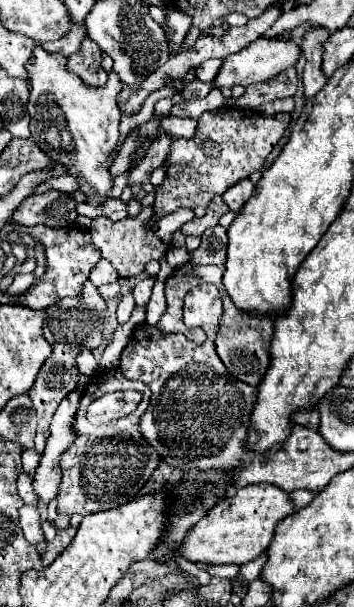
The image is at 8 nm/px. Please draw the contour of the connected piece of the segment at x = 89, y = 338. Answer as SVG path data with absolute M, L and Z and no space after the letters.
M84 282L82 292L74 298L64 298L52 306L46 308L46 320L42 326L42 334L52 346L52 354L46 358L42 364L38 378L34 386L28 390L30 400L34 402L36 414L38 414L38 432L36 432L36 450L42 454L44 442L50 420L58 408L58 404L68 396L76 384L78 384L78 368L76 368L76 356L82 350L94 350L102 344L102 324L104 324L104 314L106 314L106 302L100 296L98 288L92 282Z

